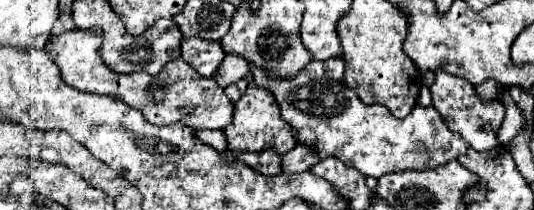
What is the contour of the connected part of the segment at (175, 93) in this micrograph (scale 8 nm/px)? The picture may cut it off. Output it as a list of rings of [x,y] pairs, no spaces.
[[[70,29],[64,33],[56,33],[48,39],[46,51],[54,55],[54,63],[60,69],[64,81],[86,93],[108,95],[112,99],[120,99],[130,107],[138,109],[144,119],[152,125],[172,125],[182,121],[192,129],[222,129],[232,121],[234,105],[224,95],[222,87],[214,79],[206,79],[196,75],[196,71],[184,59],[172,59],[164,65],[160,75],[144,75],[144,73],[114,73],[104,65],[98,55],[98,47],[102,43],[98,29]]]

